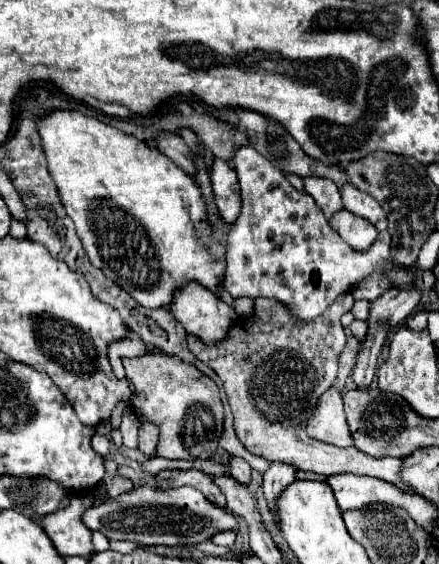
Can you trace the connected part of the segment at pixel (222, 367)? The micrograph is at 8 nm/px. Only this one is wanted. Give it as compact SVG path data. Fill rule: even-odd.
M341 294L319 318L311 320L311 322L299 322L295 318L291 318L291 314L287 314L287 310L283 310L283 306L279 306L279 302L275 300L267 300L267 298L257 298L255 300L255 314L249 320L239 320L231 330L229 336L215 344L215 346L207 346L203 342L199 342L199 338L189 336L189 350L203 360L221 380L235 416L235 432L239 436L239 440L243 442L243 446L255 454L261 456L269 462L285 462L291 464L299 470L309 470L309 472L317 472L323 476L331 476L331 474L357 474L357 476L373 476L379 480L385 480L393 486L397 486L401 492L413 492L413 488L403 482L401 478L401 468L403 468L403 458L391 458L391 456L383 456L383 458L373 458L361 450L355 448L337 448L337 446L329 446L323 444L319 440L313 440L307 436L307 420L313 412L313 408L319 402L319 396L331 388L335 376L337 376L337 360L339 354L345 348L345 332L343 326L339 322L339 318L349 312L353 306L353 296Z

